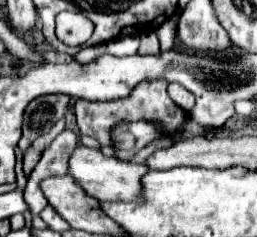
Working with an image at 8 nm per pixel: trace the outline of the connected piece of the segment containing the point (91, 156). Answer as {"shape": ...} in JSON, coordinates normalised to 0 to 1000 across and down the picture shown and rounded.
{"shape":[[[296,616],[280,650],[265,658],[265,734],[296,751],[296,768],[319,785],[335,819],[358,819],[358,835],[412,852],[412,844],[521,844],[545,819],[545,743],[568,734],[576,709],[553,692],[475,684],[459,667],[420,667],[389,633],[358,633],[335,616]]]}

